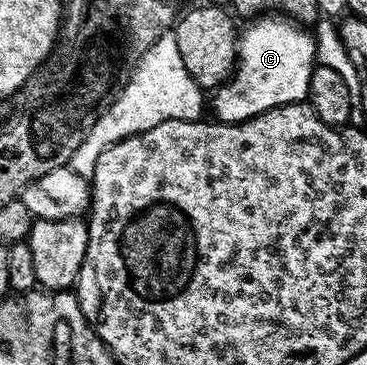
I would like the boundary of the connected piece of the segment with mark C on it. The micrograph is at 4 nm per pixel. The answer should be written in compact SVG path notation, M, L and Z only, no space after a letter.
M259 16L249 23L238 38L238 61L232 77L213 91L213 117L220 122L243 122L290 102L301 103L310 92L310 77L316 65L314 35L297 21L285 16Z

